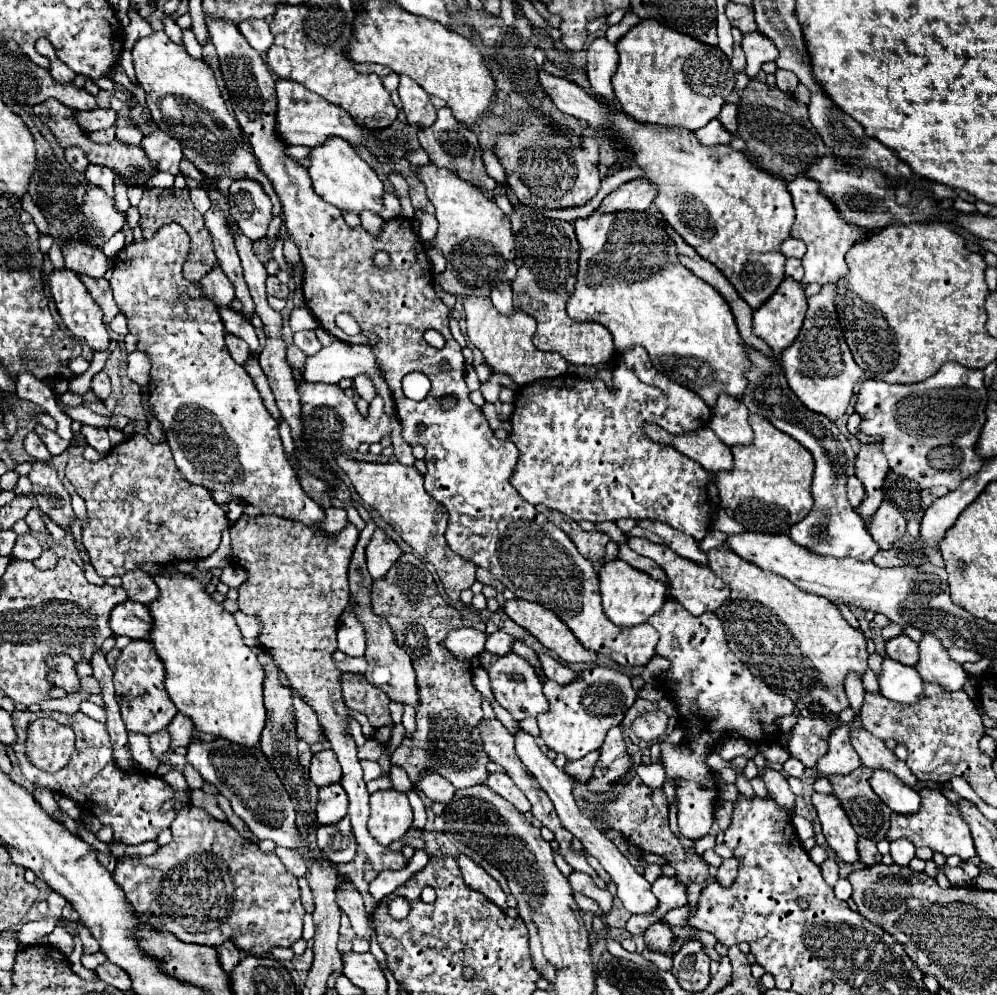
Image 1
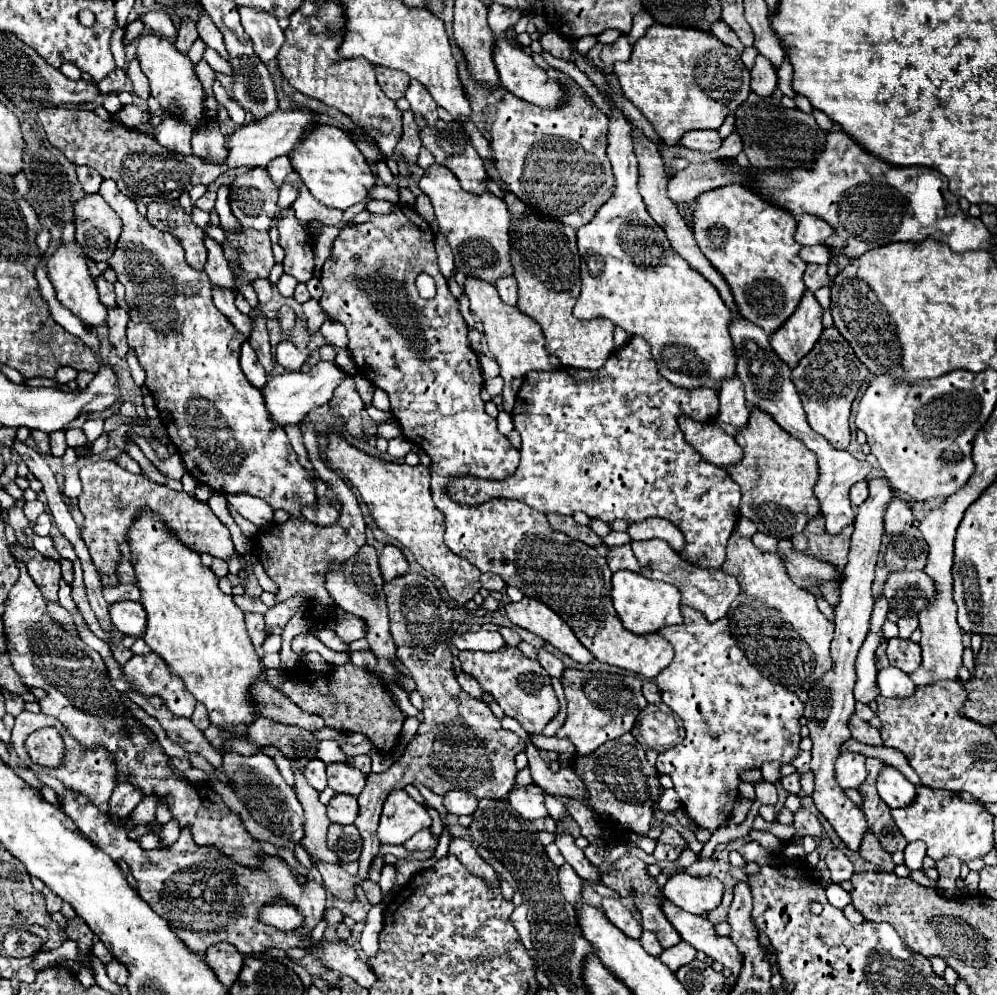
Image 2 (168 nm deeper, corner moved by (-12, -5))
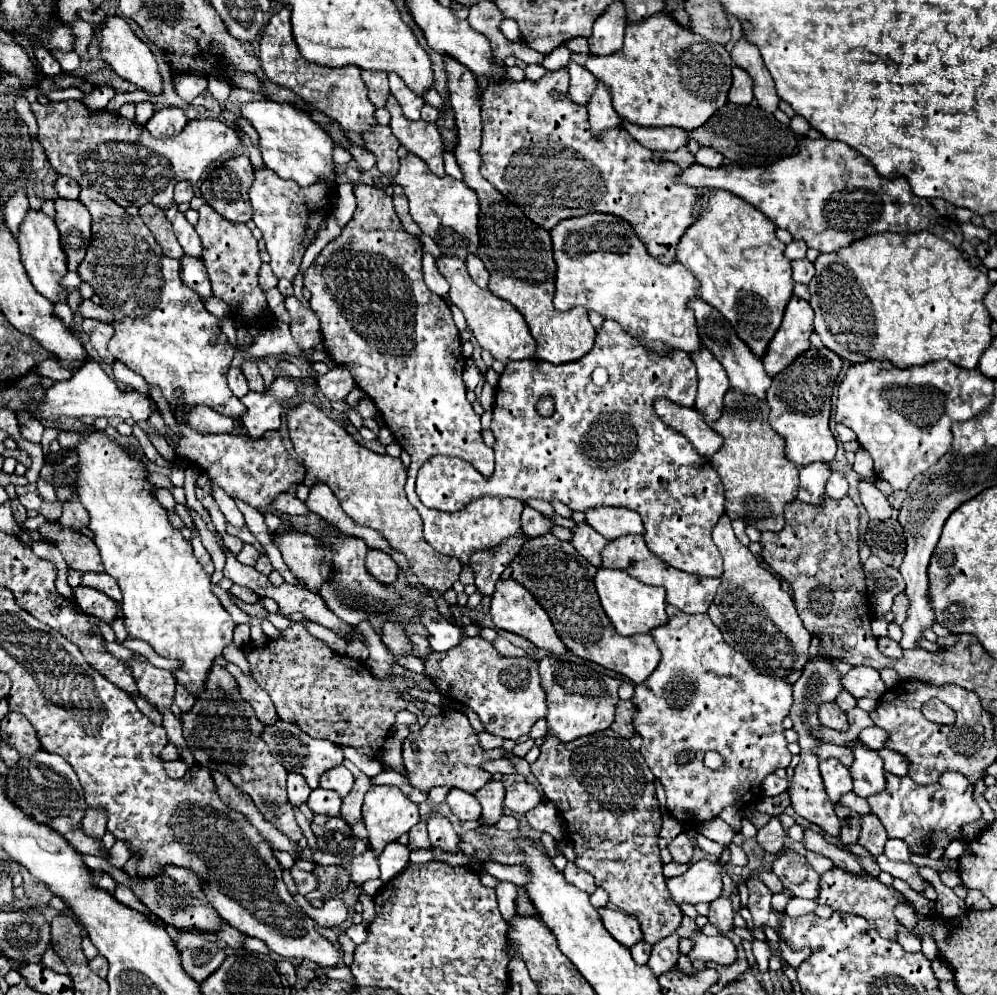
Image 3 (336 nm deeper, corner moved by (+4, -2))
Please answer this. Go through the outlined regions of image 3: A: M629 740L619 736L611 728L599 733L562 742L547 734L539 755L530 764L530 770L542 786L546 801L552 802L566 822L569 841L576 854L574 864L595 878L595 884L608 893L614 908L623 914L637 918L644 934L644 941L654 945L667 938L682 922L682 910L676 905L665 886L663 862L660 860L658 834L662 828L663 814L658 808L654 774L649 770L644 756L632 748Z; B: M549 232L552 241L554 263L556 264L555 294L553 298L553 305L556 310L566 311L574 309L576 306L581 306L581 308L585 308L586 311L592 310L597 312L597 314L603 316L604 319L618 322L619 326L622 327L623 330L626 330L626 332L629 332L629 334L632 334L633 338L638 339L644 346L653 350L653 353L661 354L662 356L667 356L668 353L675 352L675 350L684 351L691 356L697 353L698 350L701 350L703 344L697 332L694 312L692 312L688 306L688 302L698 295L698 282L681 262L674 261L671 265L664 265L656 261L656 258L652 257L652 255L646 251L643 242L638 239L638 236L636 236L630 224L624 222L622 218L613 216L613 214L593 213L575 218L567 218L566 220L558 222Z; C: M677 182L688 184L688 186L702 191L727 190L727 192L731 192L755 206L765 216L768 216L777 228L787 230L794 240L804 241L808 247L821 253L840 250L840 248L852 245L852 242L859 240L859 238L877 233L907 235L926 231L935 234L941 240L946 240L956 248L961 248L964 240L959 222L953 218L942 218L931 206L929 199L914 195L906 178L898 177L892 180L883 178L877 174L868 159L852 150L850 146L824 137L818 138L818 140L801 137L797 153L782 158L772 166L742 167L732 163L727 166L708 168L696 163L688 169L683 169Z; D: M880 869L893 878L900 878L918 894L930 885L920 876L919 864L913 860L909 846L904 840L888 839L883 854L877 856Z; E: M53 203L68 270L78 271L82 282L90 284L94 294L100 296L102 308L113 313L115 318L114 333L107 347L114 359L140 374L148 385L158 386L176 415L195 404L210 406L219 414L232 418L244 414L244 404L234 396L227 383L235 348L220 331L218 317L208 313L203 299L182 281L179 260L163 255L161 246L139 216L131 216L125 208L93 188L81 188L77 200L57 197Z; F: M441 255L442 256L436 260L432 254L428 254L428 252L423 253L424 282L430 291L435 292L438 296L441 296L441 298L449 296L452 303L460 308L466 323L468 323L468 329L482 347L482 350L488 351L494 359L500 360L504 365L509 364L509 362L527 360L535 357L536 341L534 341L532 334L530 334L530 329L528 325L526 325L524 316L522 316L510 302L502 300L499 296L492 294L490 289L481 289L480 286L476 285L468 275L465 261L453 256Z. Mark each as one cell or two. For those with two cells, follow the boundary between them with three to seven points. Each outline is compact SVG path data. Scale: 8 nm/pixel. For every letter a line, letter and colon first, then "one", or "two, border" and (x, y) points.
A: one
B: one
C: one
D: two, border (883, 854), (893, 860), (912, 860)
E: two, border (77, 200), (87, 209), (91, 218), (91, 238), (77, 270)
F: two, border (436, 260), (435, 265), (437, 269), (449, 285), (447, 295)

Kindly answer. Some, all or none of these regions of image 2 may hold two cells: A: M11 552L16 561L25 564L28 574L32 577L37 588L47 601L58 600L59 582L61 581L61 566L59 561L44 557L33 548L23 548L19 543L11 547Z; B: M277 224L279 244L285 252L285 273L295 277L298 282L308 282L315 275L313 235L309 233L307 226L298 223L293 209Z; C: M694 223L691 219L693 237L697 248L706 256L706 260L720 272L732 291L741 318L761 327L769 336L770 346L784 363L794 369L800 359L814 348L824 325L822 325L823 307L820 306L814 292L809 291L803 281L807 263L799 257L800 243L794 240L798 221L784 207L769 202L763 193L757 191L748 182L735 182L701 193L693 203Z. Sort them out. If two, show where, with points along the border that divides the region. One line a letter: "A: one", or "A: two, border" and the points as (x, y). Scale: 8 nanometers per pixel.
A: one
B: one
C: two, border (807, 288), (802, 293), (801, 299), (794, 311), (768, 335)

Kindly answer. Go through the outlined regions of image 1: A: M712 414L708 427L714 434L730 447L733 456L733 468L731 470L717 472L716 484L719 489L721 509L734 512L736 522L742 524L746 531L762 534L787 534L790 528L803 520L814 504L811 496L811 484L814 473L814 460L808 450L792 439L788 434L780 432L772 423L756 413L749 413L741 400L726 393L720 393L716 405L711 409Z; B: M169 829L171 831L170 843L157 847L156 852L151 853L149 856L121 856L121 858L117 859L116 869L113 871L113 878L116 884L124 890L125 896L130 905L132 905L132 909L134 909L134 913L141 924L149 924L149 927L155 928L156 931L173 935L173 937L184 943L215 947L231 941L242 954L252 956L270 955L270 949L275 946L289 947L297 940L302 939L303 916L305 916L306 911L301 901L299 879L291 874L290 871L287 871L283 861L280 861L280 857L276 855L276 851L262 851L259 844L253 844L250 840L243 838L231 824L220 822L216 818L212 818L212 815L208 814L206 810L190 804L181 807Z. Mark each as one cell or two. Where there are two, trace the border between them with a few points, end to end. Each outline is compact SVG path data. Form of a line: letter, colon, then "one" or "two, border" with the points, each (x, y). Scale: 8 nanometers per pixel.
A: two, border (749, 413), (747, 422), (752, 431), (751, 440), (744, 444), (734, 443), (730, 447)
B: one

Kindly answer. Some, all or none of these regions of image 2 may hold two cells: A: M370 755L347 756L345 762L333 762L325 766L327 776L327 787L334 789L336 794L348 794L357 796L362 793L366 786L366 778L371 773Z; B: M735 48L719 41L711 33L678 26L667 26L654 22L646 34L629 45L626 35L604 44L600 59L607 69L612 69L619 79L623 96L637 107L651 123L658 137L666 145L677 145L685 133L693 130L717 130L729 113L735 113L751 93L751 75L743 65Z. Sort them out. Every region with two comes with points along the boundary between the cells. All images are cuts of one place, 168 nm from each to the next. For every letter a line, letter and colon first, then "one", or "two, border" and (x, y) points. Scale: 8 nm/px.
A: two, border (344, 763), (355, 766), (366, 776)
B: two, border (633, 46), (629, 58), (625, 61), (618, 61), (612, 68)

